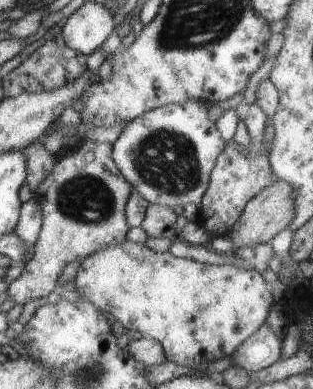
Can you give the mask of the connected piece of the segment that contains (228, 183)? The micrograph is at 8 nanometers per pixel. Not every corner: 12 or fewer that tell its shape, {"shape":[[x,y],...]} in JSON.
{"shape":[[235,109],[249,145],[233,140],[210,173],[197,221],[226,237],[250,199],[274,183],[268,115]]}

